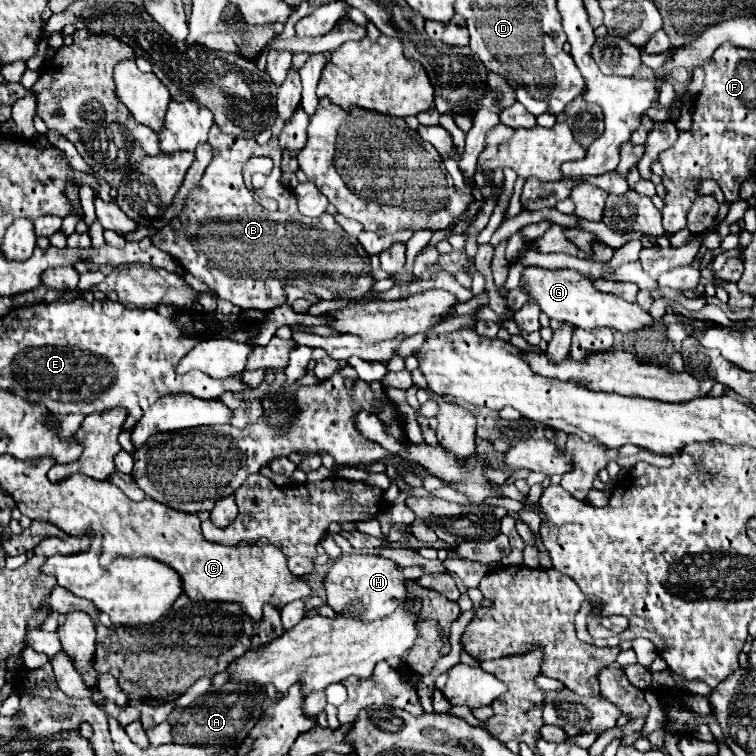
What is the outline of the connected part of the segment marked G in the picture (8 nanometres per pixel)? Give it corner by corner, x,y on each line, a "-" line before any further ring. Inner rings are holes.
527,266
521,270
521,282
525,292
537,302
541,312
559,322
569,322
581,328
607,326
619,332
635,332
645,326
653,326
653,318
637,302
627,302
619,296
595,290
593,280
589,276
583,276
571,268
547,270
539,266

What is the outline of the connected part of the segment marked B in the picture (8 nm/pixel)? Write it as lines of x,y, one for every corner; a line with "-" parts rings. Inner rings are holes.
217,124
209,130
213,160
209,162
197,190
197,216
189,218
185,212
185,226
181,228
181,248
175,244
175,230
161,230
153,236
153,244
175,256
181,266
195,278
207,282
211,290
239,306
241,310
269,312
285,304
285,286
297,286
305,292
329,292
329,298
357,300
365,296
375,278
371,276
371,260
355,236
343,230
321,230
307,222
295,206
295,198
279,198
275,212
265,210
245,186
241,168
251,156
269,156
281,160
277,138
265,146
253,138
235,138
223,134
-
225,216
225,222
221,220
-
219,220
219,224
215,224

